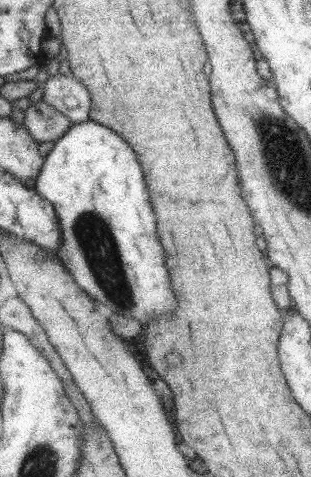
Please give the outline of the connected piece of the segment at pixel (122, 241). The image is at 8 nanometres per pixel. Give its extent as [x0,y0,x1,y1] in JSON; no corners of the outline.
[35,120,175,325]

